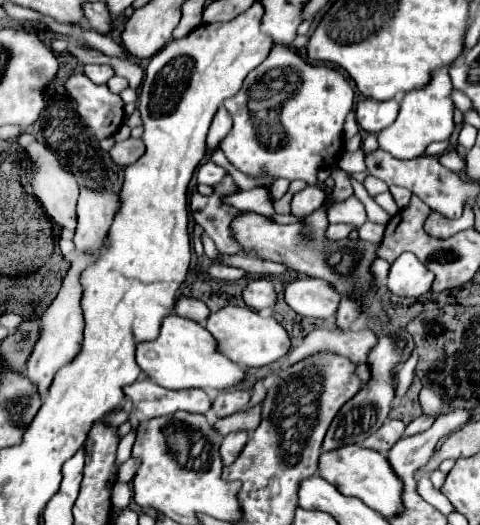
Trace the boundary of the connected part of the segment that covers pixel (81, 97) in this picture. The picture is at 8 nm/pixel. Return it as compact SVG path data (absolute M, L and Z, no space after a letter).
M73 74L67 82L67 96L77 104L77 114L103 140L123 124L123 100L107 86L93 84L85 74Z

